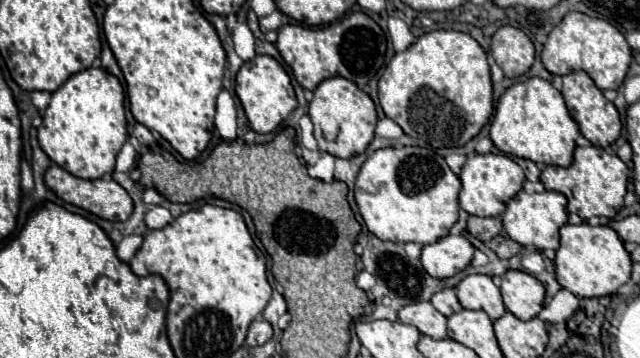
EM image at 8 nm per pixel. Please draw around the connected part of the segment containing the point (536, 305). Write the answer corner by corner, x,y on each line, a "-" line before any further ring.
510,269
502,275
500,291
506,309
522,321
534,319
540,313
546,299
544,285
534,275
516,269

